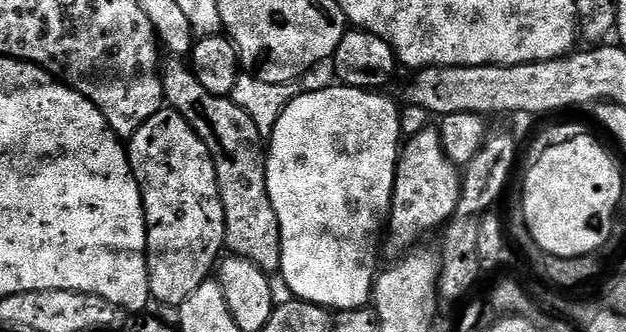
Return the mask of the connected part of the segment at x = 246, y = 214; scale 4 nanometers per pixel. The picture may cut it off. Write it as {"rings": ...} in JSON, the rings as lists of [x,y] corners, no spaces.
{"rings":[[[170,59],[167,62],[160,69],[165,104],[178,112],[196,135],[200,135],[216,167],[226,224],[225,248],[235,257],[256,263],[256,267],[267,275],[277,274],[282,267],[280,223],[272,199],[268,199],[264,138],[260,131],[256,131],[256,123],[252,123],[252,119],[248,119],[229,97],[217,97],[204,91],[185,60]]]}

